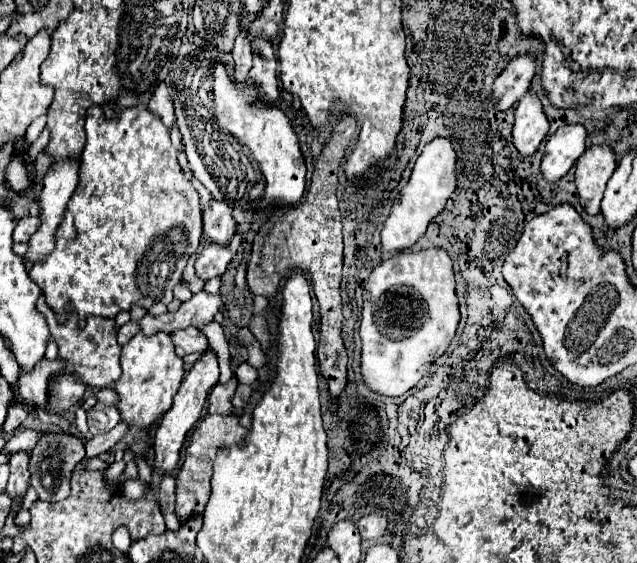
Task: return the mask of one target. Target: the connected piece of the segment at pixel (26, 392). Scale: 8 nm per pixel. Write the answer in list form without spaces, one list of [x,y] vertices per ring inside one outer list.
[[[39,360],[31,372],[19,372],[19,384],[17,392],[25,402],[37,402],[39,406],[47,404],[47,380],[51,372],[57,372],[63,368],[61,360]]]

